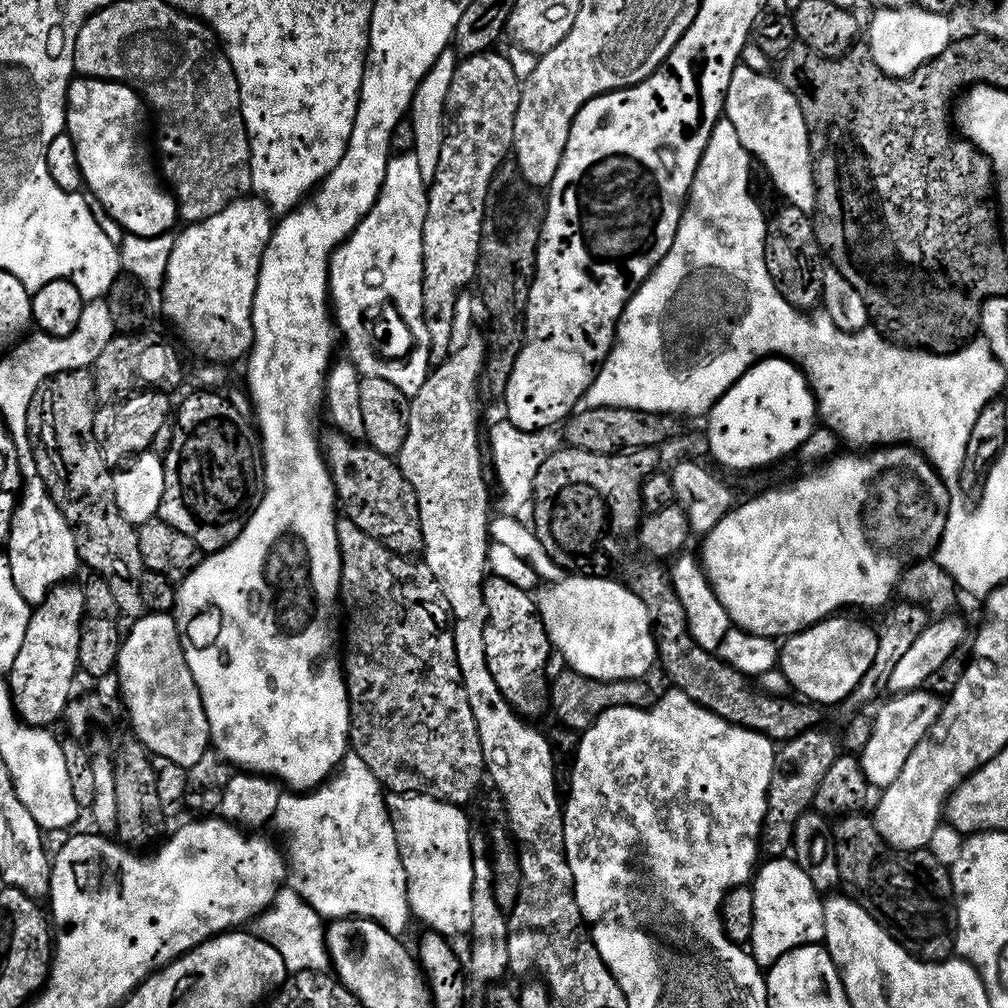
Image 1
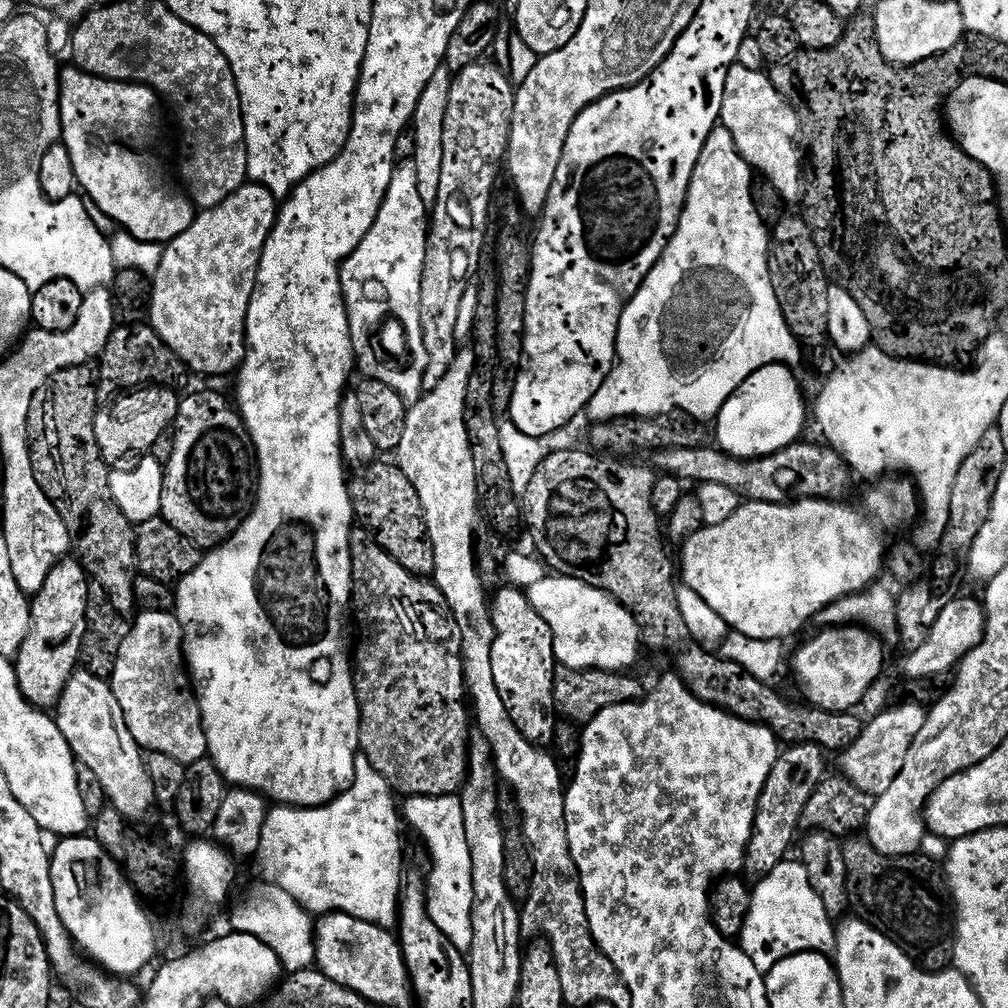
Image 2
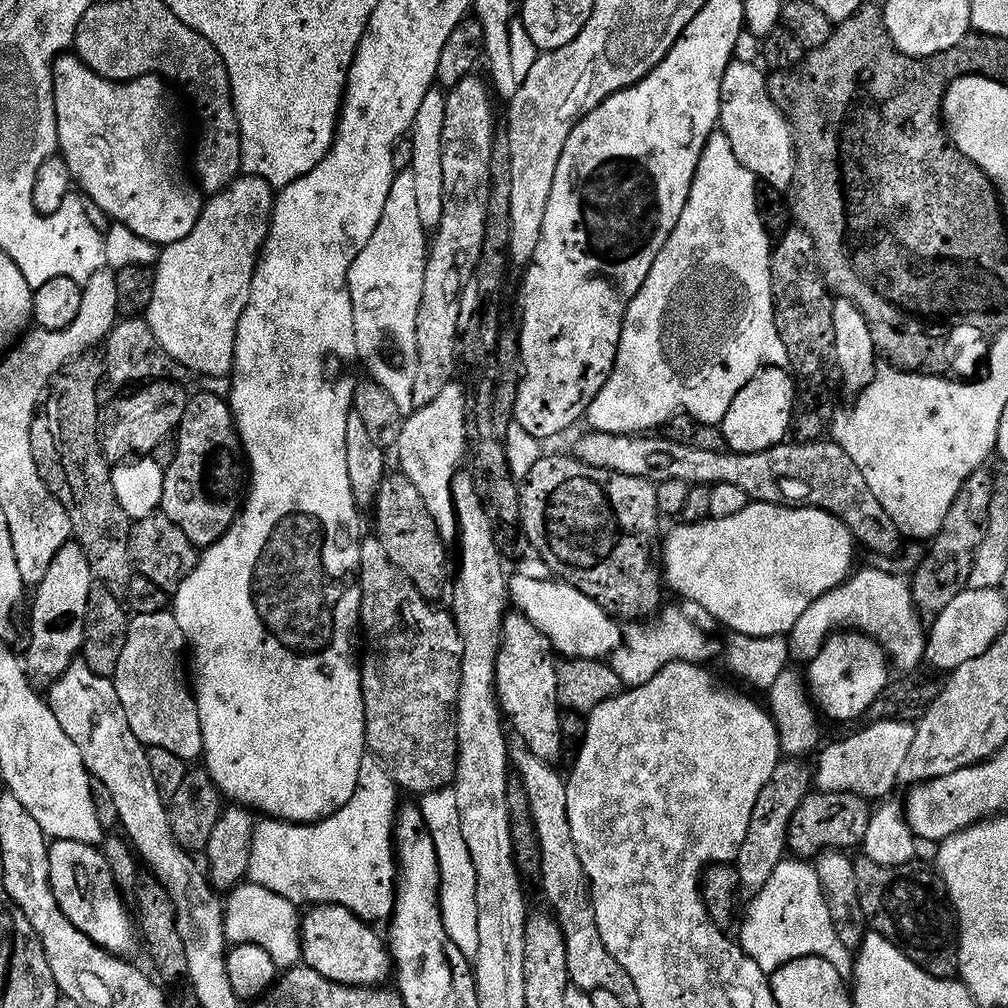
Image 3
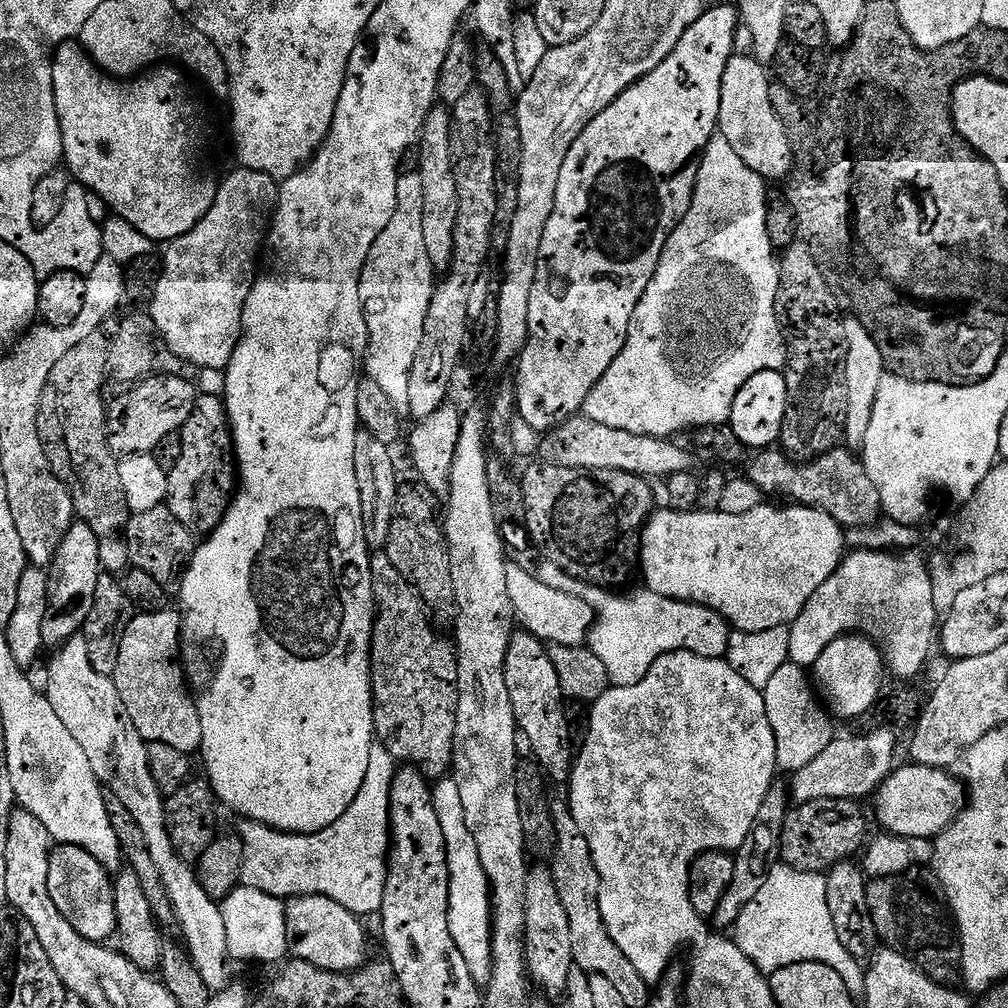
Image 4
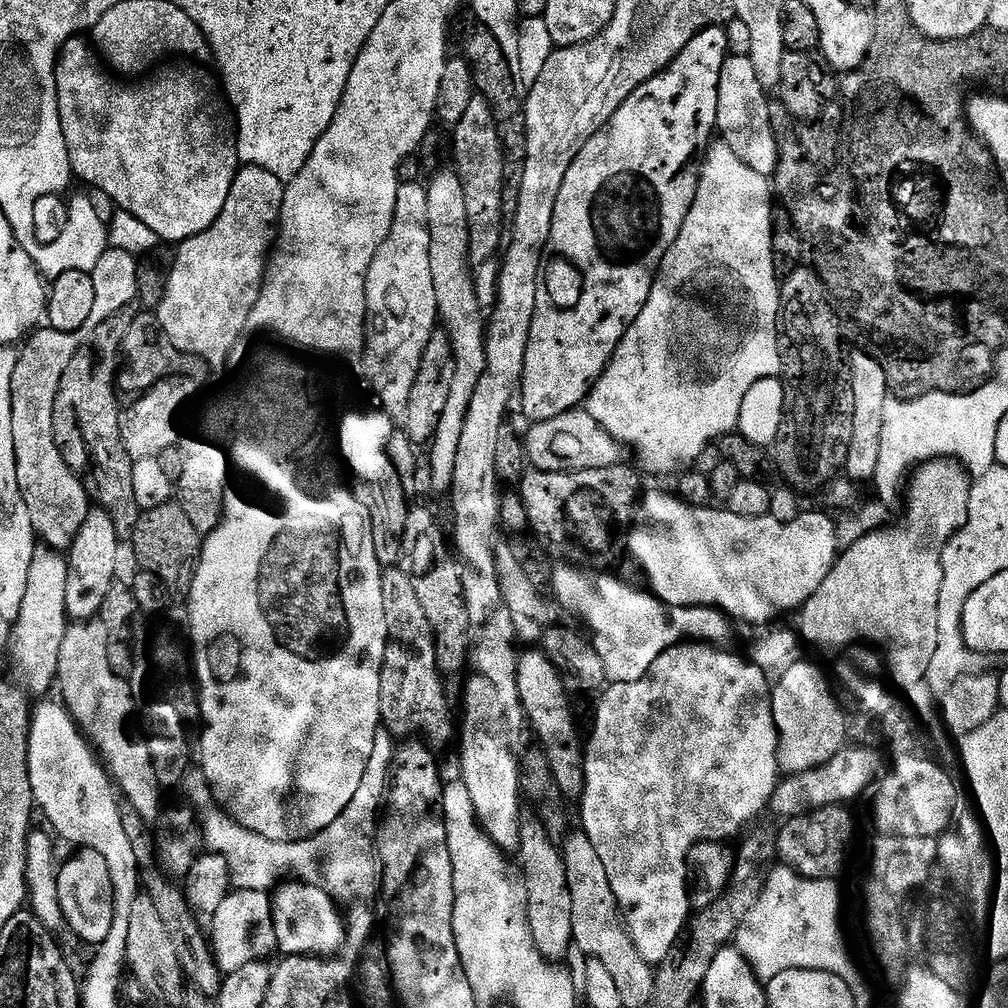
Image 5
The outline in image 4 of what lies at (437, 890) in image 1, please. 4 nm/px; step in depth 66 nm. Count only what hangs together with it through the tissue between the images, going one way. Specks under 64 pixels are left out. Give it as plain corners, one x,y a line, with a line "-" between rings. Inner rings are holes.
440,778
435,781
432,797
434,810
438,810
438,822
446,842
448,855
448,921
450,934
470,966
474,982
487,985
492,976
492,894
488,887
488,875
482,870
482,858
478,858
478,846
466,826
466,814
462,810
462,798
458,794
455,779

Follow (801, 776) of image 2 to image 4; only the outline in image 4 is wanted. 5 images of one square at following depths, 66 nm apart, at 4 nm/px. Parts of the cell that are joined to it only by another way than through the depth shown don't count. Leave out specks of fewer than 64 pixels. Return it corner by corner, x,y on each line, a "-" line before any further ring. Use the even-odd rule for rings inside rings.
780,782
773,783
766,798
762,798
762,806
758,809
758,818
754,818
754,826
750,826
750,834
746,834
746,842
742,842
742,846
737,848
734,853
734,878
730,881
726,894
722,896
722,902
718,902
718,910
714,917
717,929
731,929
735,925
736,919
742,914
742,910
746,906
750,906
750,902
754,902
758,890
762,890
762,886
766,886
766,878
770,874
772,865
777,863
780,854
782,830
789,811
789,789
785,785
783,788

